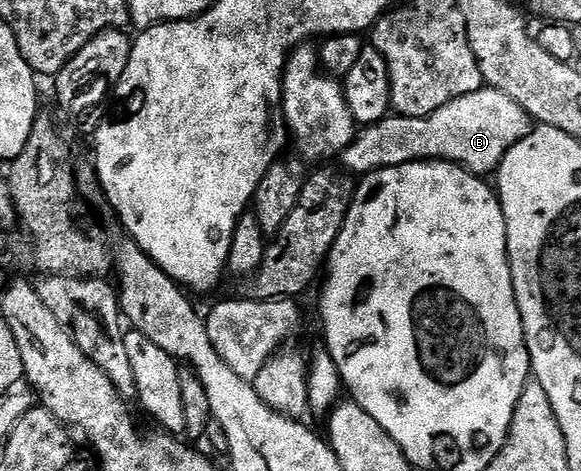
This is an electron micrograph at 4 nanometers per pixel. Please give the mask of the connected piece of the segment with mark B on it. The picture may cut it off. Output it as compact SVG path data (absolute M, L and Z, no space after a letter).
M483 89L453 99L444 105L444 109L436 109L436 113L428 117L394 115L373 123L371 127L362 127L342 152L340 163L347 172L358 177L385 167L423 161L457 163L473 175L486 177L489 171L490 174L497 172L510 146L531 127L530 116L512 101L512 97L493 89Z

